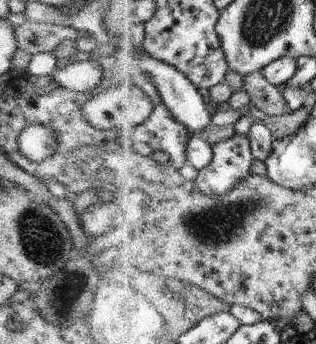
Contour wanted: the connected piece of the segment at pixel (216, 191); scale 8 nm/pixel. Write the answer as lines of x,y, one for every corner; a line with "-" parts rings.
249,135
234,137
214,145
214,159
200,171
197,180
200,191
210,195
224,195
236,189
236,185
250,176
254,153

